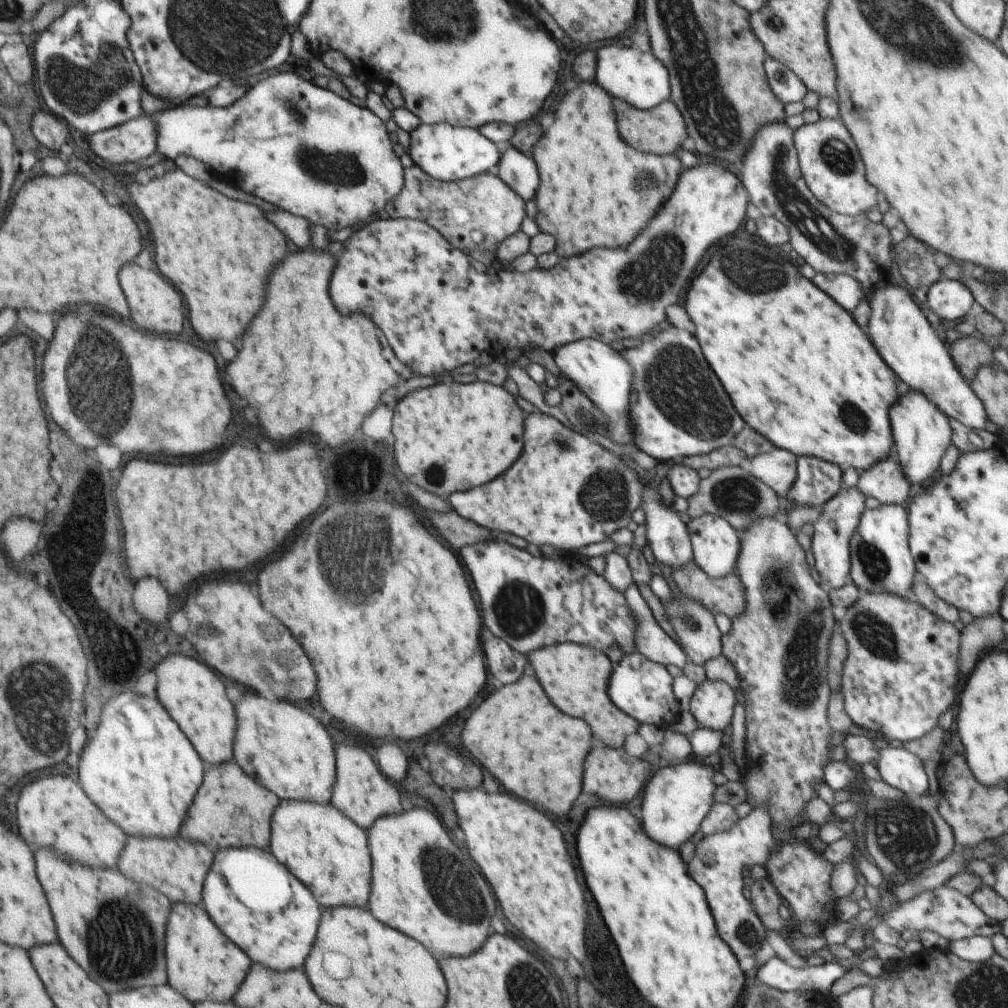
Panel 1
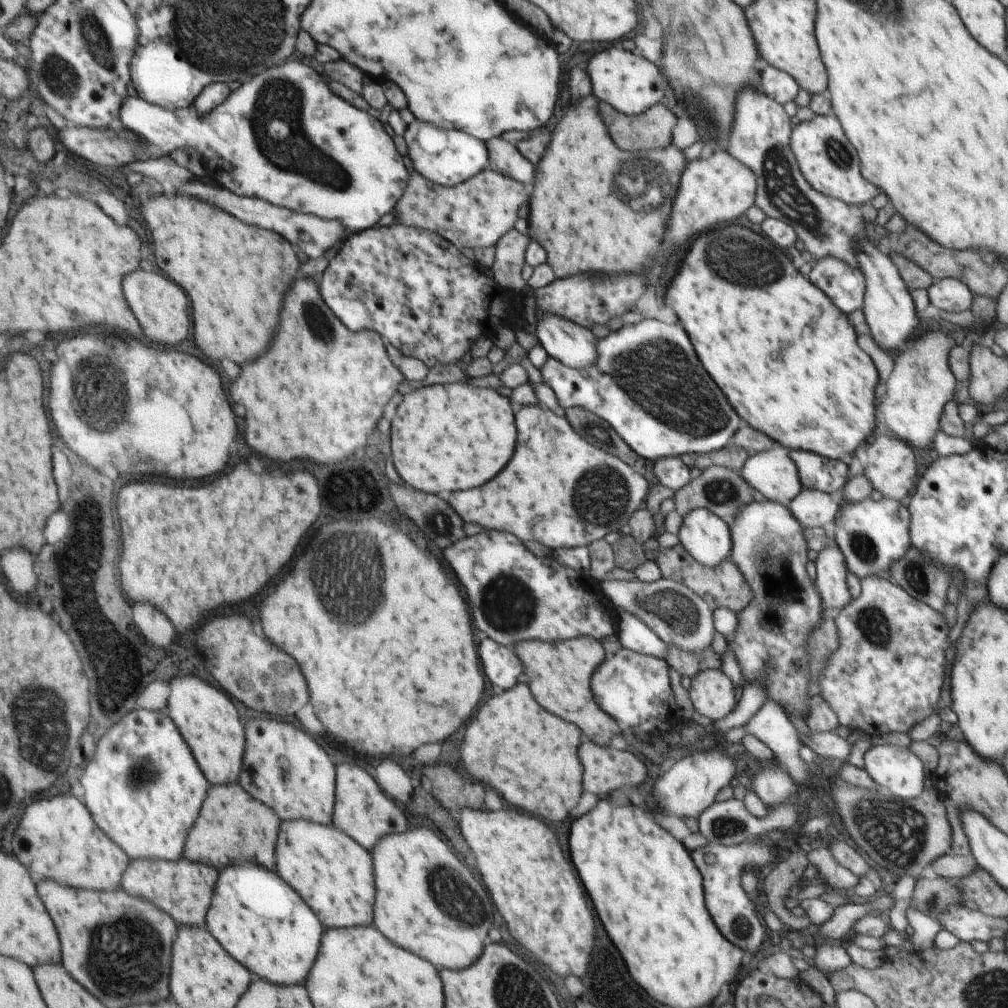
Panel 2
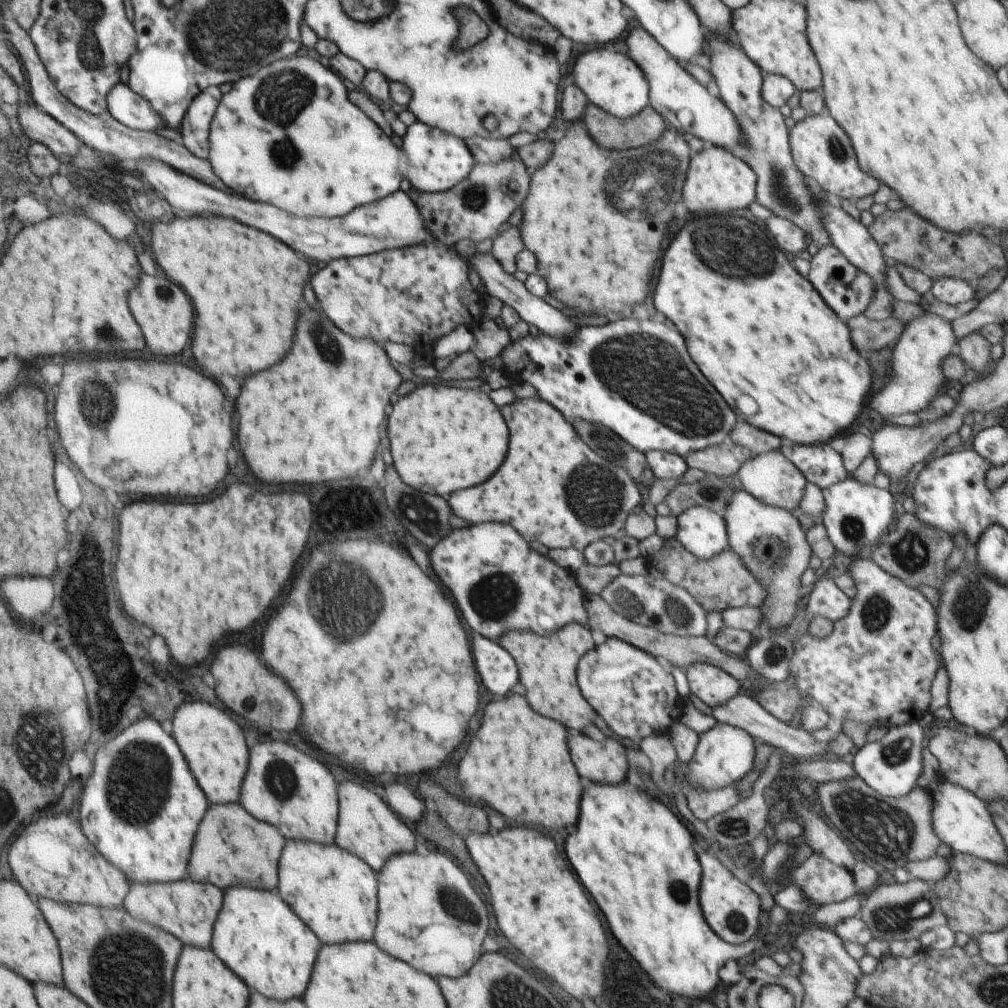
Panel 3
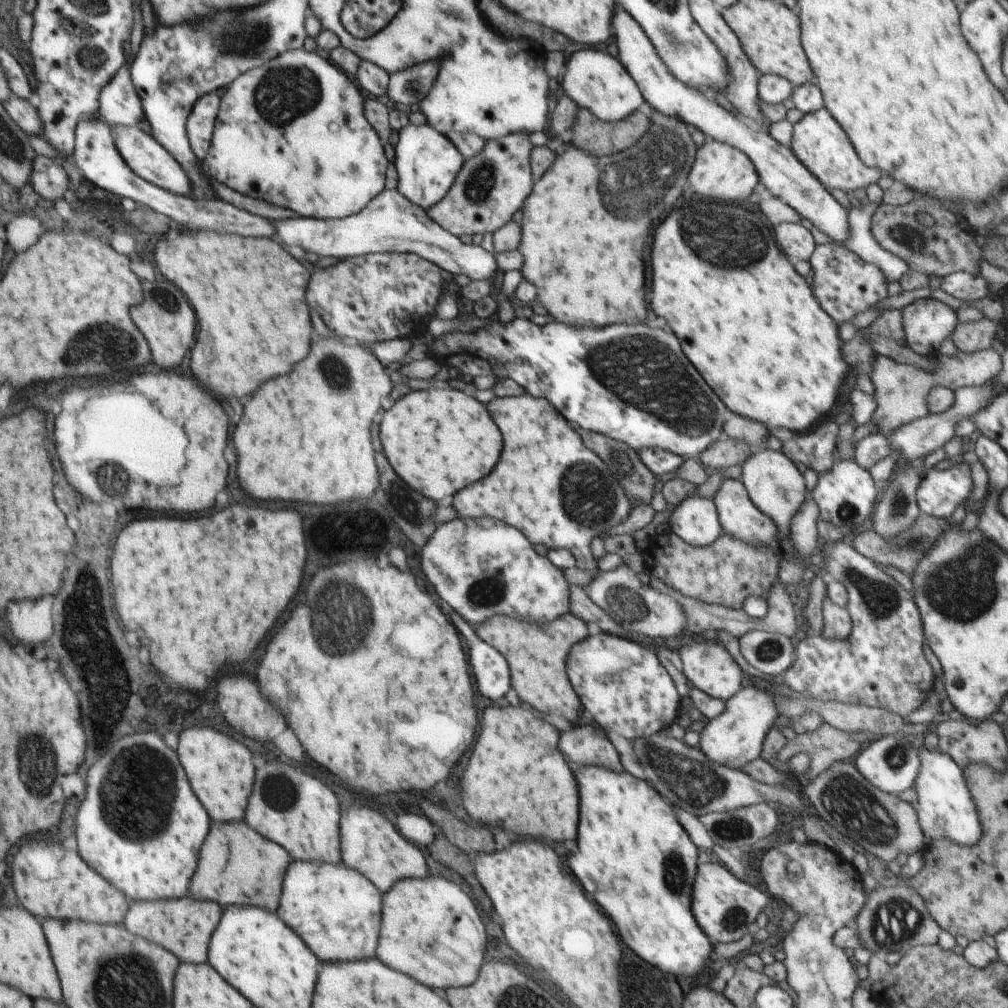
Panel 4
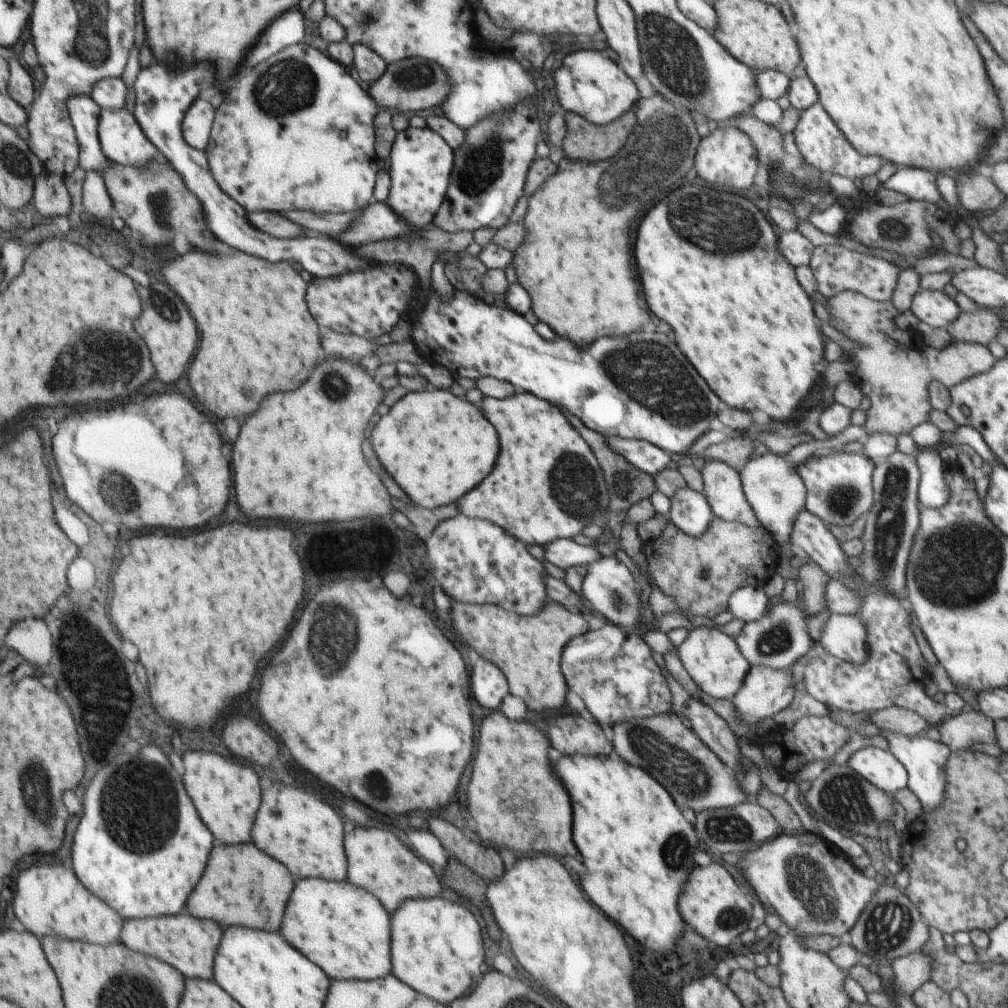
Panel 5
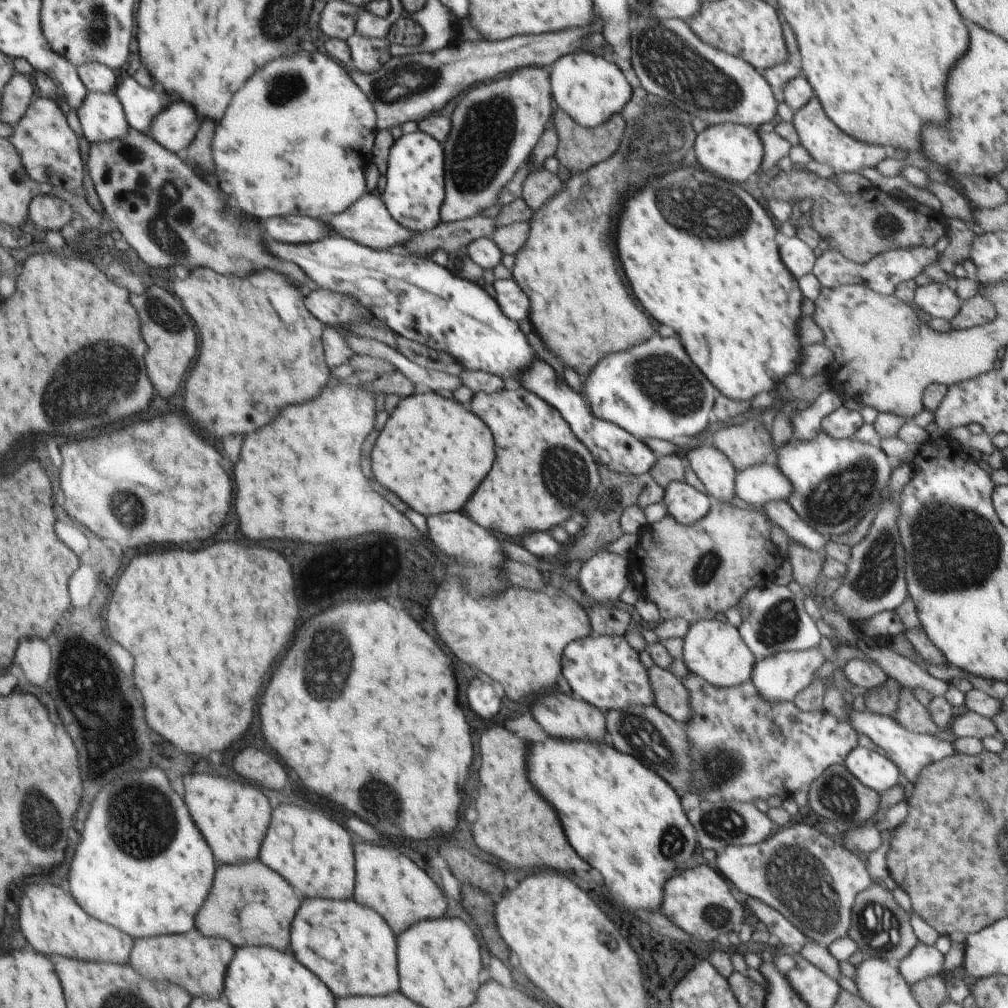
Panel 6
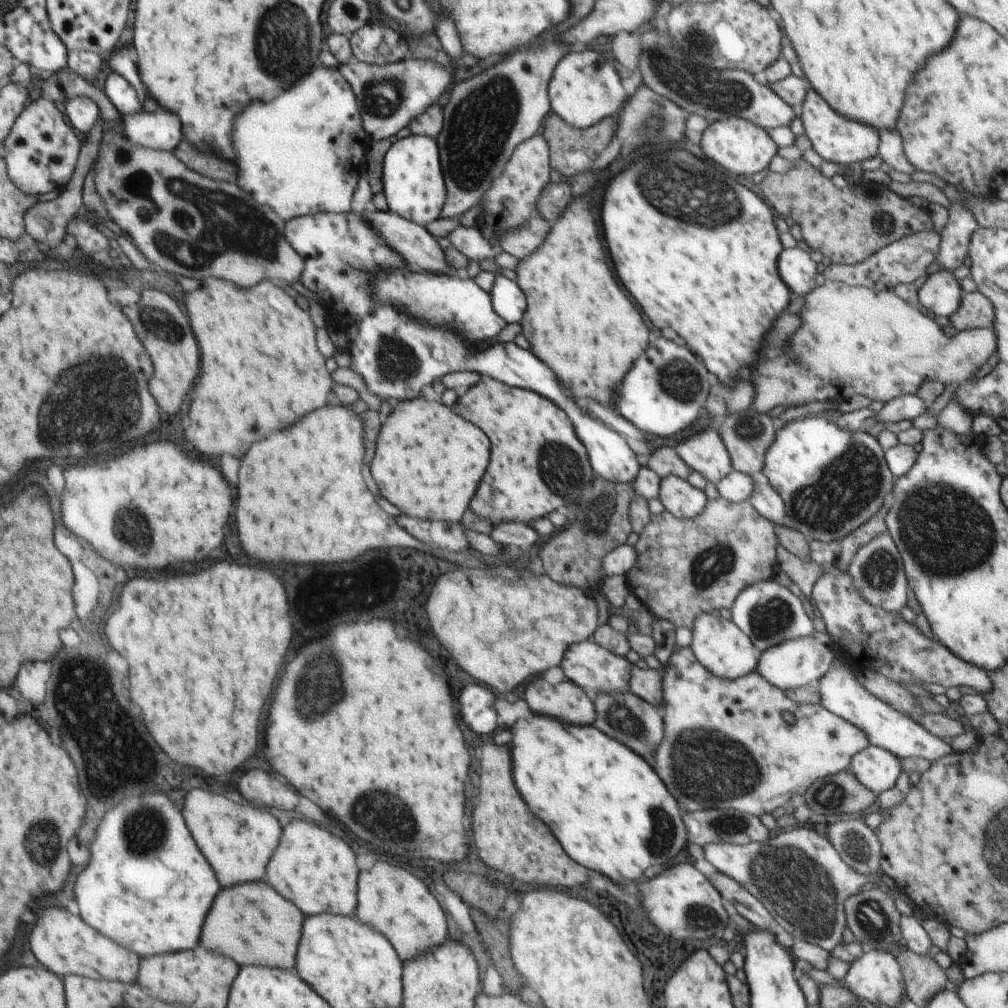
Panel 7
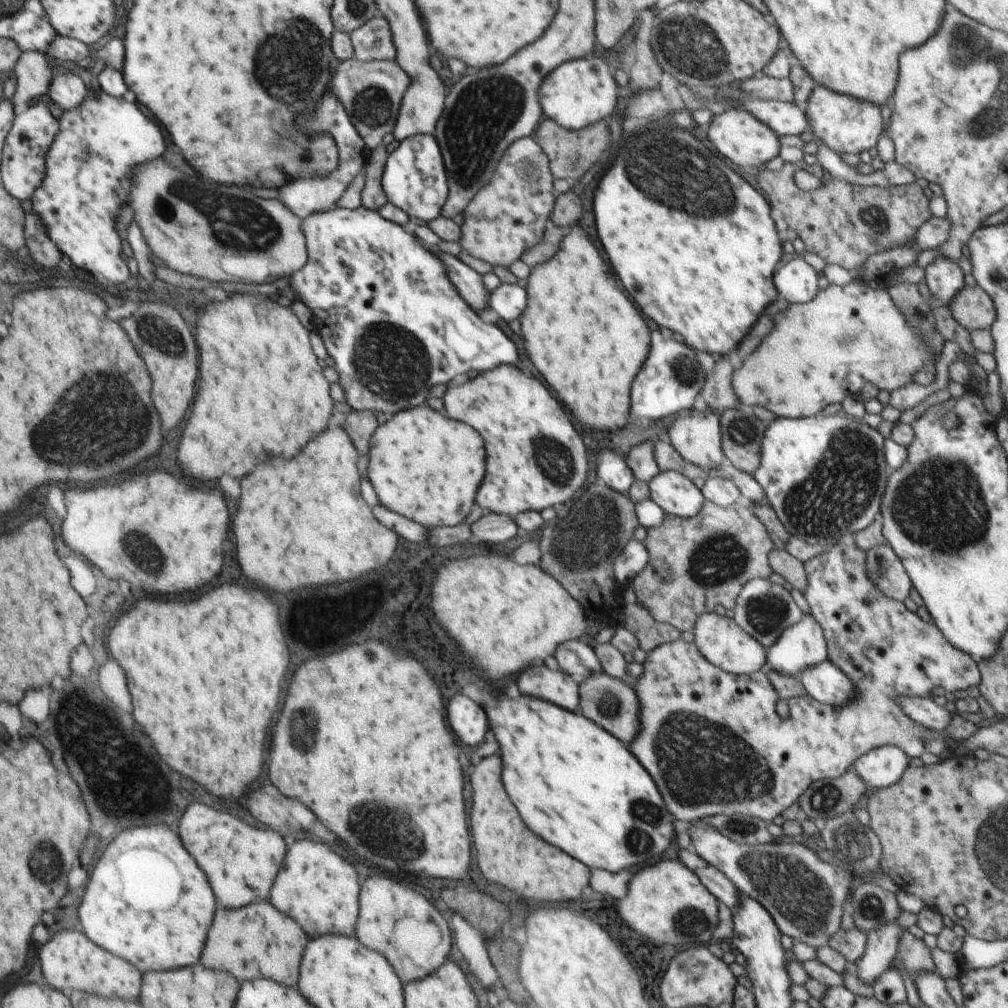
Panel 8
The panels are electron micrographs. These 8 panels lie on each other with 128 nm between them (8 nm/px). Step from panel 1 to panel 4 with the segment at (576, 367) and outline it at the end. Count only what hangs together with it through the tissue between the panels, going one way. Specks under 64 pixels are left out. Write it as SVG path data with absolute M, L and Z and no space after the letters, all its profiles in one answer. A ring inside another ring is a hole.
M112 125L114 146L119 150L126 164L143 179L162 187L164 190L180 194L188 194L188 180L184 178L182 168L176 159L151 135L140 127ZM396 189L383 190L377 194L360 212L341 219L313 219L298 217L285 221L272 221L276 227L276 238L284 246L302 246L306 252L318 256L362 256L368 252L414 252L428 262L438 265L452 274L465 274L472 281L492 276L497 271L494 254L480 245L465 244L457 236L436 224L428 213L412 204Z

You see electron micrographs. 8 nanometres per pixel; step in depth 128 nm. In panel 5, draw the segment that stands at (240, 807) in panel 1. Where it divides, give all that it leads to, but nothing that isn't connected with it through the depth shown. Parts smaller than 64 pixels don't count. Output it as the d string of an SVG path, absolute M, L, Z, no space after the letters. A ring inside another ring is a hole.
M244 842L244 846L216 846L214 854L210 854L208 868L202 880L188 896L186 912L194 918L222 922L222 926L226 928L236 926L236 920L242 922L240 914L246 914L250 922L246 920L238 926L254 926L254 930L276 932L280 930L294 882L290 870L287 870L282 862L262 852L261 848L258 850L250 842Z

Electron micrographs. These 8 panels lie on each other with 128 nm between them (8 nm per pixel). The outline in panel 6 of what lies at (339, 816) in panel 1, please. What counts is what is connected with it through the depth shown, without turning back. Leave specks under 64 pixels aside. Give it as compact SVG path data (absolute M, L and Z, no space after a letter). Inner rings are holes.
M302 898L298 912L295 914L294 922L292 922L292 952L298 958L298 962L302 962L308 970L314 970L314 974L318 978L322 978L322 982L326 982L326 986L330 986L330 992L336 998L350 997L350 994L362 994L362 996L384 996L384 994L392 994L398 992L399 972L397 965L397 940L393 930L388 926L388 923L370 907L364 907L354 898L346 901L337 901L334 899L316 899Z

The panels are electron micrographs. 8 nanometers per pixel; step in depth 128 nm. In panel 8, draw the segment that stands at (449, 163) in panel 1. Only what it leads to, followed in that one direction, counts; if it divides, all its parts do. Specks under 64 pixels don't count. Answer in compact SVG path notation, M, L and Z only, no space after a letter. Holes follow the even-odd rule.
M414 135L399 142L398 148L388 155L382 175L382 186L387 199L412 218L424 222L441 215L449 195L446 167L435 135Z

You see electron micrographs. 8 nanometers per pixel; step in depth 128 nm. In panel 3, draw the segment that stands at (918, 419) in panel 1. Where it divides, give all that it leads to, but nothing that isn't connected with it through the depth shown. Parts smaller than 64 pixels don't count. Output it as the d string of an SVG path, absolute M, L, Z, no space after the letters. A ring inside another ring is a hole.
M925 311L925 313L916 316L916 318L912 318L912 320L907 322L896 346L894 346L893 356L888 363L890 364L890 376L892 376L892 380L888 382L888 378L886 378L886 385L880 388L879 392L874 392L874 394L870 395L867 406L876 410L881 416L890 416L890 414L898 415L906 412L923 412L923 408L927 407L927 404L938 393L945 390L948 379L942 374L940 364L942 359L950 356L950 353L957 351L956 344L958 343L954 336L954 330L948 319L936 313L930 313L930 311Z

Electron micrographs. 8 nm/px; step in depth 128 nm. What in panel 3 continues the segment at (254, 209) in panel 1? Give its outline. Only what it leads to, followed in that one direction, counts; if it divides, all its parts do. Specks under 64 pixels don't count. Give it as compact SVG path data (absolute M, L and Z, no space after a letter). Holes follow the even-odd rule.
M216 216L158 224L152 238L160 268L174 282L186 286L194 306L198 306L198 330L194 330L190 350L206 374L212 378L222 374L232 378L250 376L278 364L290 352L302 290L312 267L300 254L270 234ZM210 266L218 274L204 270ZM222 294L228 294L226 302Z

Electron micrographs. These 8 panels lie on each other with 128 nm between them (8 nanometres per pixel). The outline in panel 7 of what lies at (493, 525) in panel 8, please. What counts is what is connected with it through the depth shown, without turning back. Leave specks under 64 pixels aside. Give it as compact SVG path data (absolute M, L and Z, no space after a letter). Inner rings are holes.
M502 522L498 526L493 526L493 530L489 536L494 542L498 542L498 544L507 546L511 544L516 545L523 553L527 553L531 549L531 546L540 540L539 535L529 524Z

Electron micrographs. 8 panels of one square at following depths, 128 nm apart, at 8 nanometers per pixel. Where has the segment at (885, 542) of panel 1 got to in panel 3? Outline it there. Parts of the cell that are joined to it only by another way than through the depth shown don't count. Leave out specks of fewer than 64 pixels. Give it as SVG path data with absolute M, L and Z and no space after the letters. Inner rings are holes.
M849 474L844 480L821 489L825 499L825 513L821 518L831 543L840 552L854 557L870 557L876 545L895 525L894 500L889 490L880 489L874 483L861 483ZM871 548L871 550L868 550Z

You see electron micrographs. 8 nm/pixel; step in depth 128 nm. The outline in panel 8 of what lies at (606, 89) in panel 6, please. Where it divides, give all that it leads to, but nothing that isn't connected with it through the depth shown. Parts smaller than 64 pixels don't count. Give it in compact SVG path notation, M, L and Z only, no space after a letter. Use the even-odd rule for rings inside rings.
M580 58L558 66L540 86L538 102L543 115L554 120L559 126L569 130L581 130L607 116L611 116L618 106L621 88L616 86L611 68L600 58Z

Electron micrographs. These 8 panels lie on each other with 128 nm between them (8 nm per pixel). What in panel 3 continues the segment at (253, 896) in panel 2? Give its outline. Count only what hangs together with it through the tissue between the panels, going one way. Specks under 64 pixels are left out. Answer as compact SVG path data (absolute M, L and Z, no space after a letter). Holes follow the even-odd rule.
M232 887L226 890L224 904L214 923L213 933L214 950L218 950L218 956L226 962L226 966L230 966L232 970L238 970L238 974L246 978L246 984L250 984L250 990L274 1000L290 1000L290 998L302 1000L302 994L310 982L310 974L312 974L320 944L314 932L280 898L277 888L272 891L250 887Z

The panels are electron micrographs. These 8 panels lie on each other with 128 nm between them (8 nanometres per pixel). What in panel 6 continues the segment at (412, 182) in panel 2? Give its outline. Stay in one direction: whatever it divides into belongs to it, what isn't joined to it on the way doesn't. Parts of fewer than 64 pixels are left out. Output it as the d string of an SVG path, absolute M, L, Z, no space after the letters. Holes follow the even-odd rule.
M528 66L516 72L504 75L492 82L470 88L464 96L460 96L458 108L452 112L452 128L443 144L445 196L440 208L441 223L465 221L481 216L483 210L494 206L501 191L512 181L514 174L530 156L534 146L538 145L542 134L552 121L555 109L551 94L549 68Z

